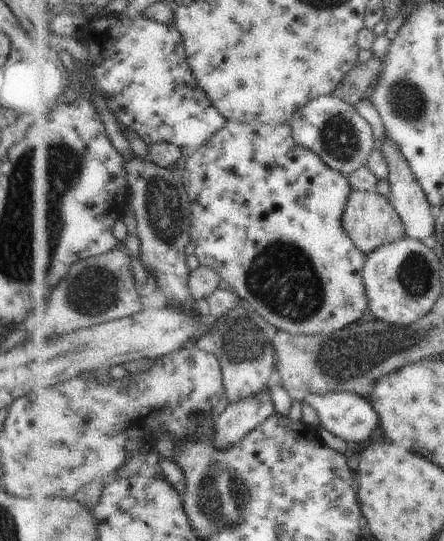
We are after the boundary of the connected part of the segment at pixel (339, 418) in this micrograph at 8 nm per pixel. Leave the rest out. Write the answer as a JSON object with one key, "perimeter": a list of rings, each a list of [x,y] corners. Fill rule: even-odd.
{"perimeter":[[[334,391],[325,396],[322,394],[310,394],[306,402],[316,409],[321,425],[325,429],[339,436],[347,443],[366,443],[366,441],[370,441],[374,437],[374,433],[382,425],[382,419],[378,415],[379,411],[370,397],[364,397],[354,392]]]}

